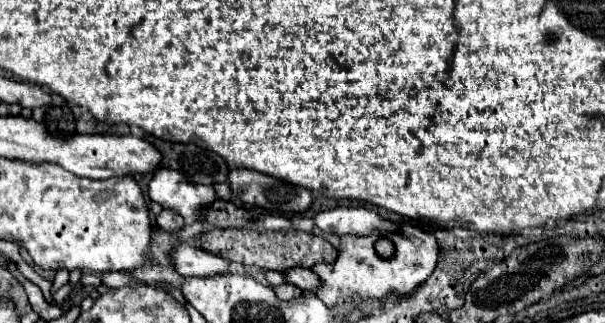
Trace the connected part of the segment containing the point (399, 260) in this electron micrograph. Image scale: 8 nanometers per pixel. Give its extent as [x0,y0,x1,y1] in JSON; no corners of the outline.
[313,225,439,307]

